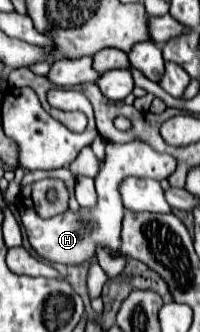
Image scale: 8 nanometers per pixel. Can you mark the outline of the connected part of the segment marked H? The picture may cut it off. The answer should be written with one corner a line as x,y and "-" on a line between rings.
131,141
131,143
107,143
107,157
105,163
95,177
95,191
97,191
97,205
93,209
79,209
65,213
59,213
51,219
41,219
33,209
21,207
21,223
25,227
27,239
35,253
47,261
63,263
63,265
81,265
95,257
97,247
117,251
121,243
121,219
123,219
123,201
119,195
119,183
125,177
149,177
149,179
167,179
175,171
175,159
153,151
143,141

